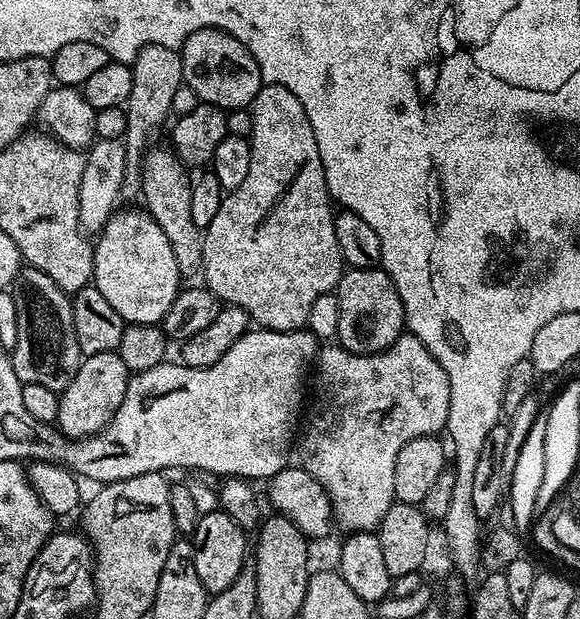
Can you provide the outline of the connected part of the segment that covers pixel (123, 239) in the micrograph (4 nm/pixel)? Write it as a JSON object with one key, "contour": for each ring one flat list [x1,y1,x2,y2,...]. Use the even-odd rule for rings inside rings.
{"contour":[[136,207,113,213,104,232,95,238,92,280,125,323,159,326,170,311,170,303,180,294,182,274,162,227,143,208,132,208]]}

